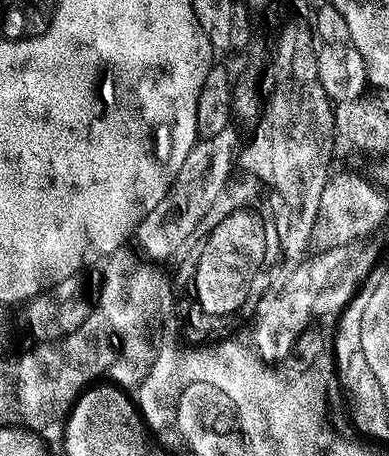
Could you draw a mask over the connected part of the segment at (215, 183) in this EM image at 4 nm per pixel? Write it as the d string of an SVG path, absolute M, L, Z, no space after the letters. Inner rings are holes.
M225 131L216 137L195 143L188 157L184 157L184 165L180 165L164 201L160 201L160 205L156 205L156 209L152 209L152 213L142 219L136 239L146 246L145 254L153 260L163 261L162 259L172 258L174 254L177 256L189 244L189 237L192 236L200 217L204 217L208 205L228 181L232 174L230 162L232 165L236 159L235 154L230 153L229 135Z

